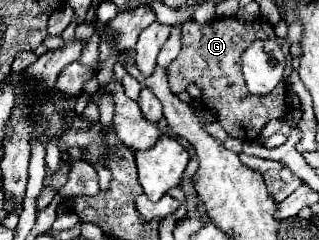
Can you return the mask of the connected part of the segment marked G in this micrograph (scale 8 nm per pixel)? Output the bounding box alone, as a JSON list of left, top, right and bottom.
[167,17,291,141]

